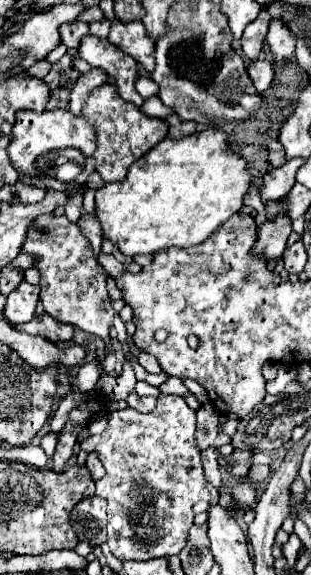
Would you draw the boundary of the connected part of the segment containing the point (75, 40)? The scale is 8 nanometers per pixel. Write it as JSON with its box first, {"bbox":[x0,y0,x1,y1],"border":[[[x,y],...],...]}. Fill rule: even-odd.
{"bbox":[60,21,90,49],"border":[[[78,21],[78,23],[70,23],[70,25],[64,25],[60,31],[62,31],[62,37],[64,37],[62,41],[64,41],[64,45],[66,45],[68,49],[78,47],[80,41],[82,41],[82,37],[86,37],[86,35],[90,33],[88,25],[82,23],[82,21]]]}

